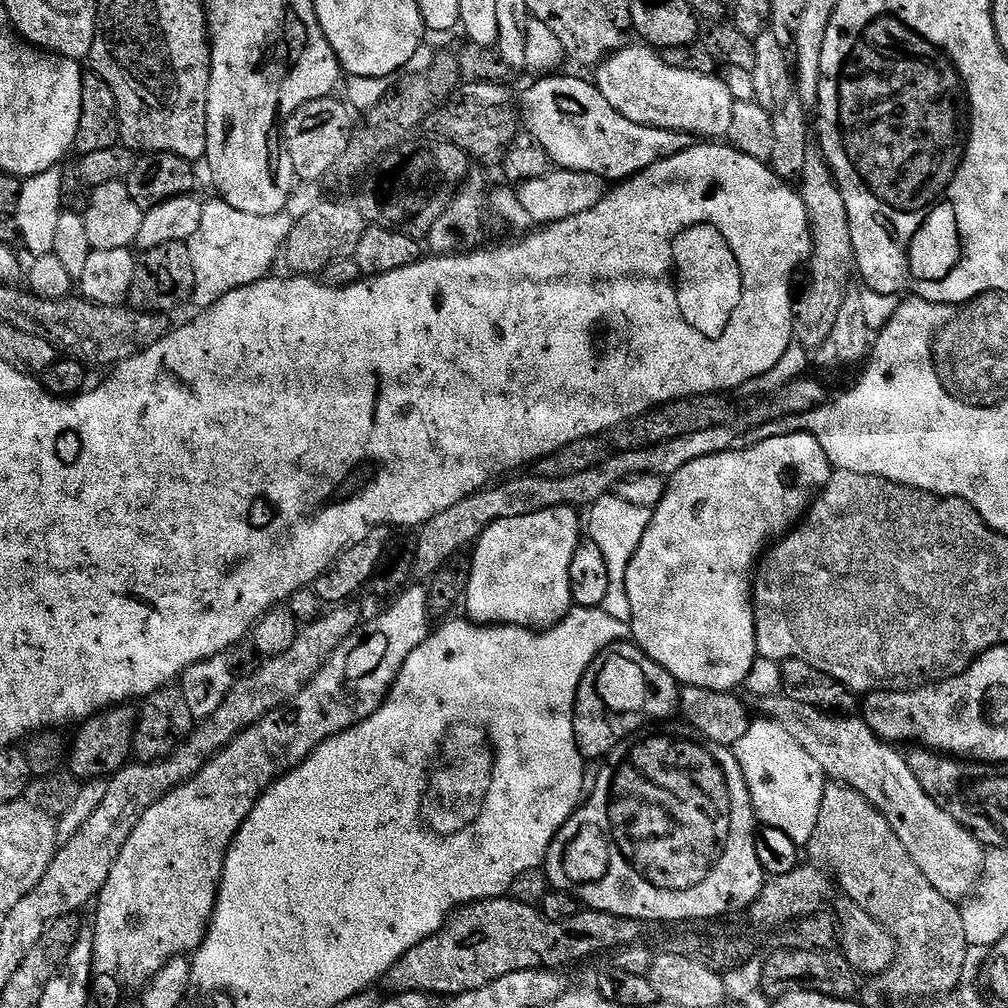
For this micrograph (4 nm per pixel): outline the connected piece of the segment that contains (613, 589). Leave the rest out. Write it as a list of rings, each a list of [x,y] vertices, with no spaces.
[[[609,494],[595,500],[587,512],[587,539],[598,544],[609,571],[609,589],[602,607],[606,614],[618,618],[618,622],[631,624],[630,598],[626,594],[626,570],[630,566],[633,554],[638,550],[638,542],[642,542],[642,534],[646,534],[646,526],[650,526],[653,509],[633,506],[631,502],[622,502],[622,498]]]

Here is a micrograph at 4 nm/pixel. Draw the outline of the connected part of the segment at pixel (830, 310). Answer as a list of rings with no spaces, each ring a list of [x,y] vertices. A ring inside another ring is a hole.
[[[811,155],[800,177],[798,191],[806,206],[811,226],[812,252],[808,259],[808,288],[795,299],[792,312],[792,332],[795,341],[807,350],[816,350],[828,338],[838,310],[848,293],[848,282],[854,274],[855,256],[850,238],[847,208],[831,169],[819,155]]]

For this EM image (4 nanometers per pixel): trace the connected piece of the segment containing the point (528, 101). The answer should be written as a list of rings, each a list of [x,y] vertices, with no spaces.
[[[548,74],[532,84],[522,96],[522,124],[546,150],[557,169],[589,172],[608,182],[623,182],[674,154],[696,147],[697,137],[689,132],[666,130],[622,118],[591,79]]]

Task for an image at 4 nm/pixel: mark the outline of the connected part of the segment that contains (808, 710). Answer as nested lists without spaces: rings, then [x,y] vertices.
[[[783,694],[762,697],[760,708],[767,719],[782,726],[782,730],[786,730],[786,734],[790,734],[790,738],[794,738],[798,746],[802,746],[806,754],[818,762],[825,777],[849,784],[883,814],[894,834],[898,834],[902,846],[906,846],[910,858],[914,858],[938,894],[953,902],[973,895],[984,871],[985,845],[975,840],[946,809],[936,805],[926,790],[922,790],[907,759],[899,756],[891,743],[873,734],[863,719],[822,712],[819,708],[794,702]]]

